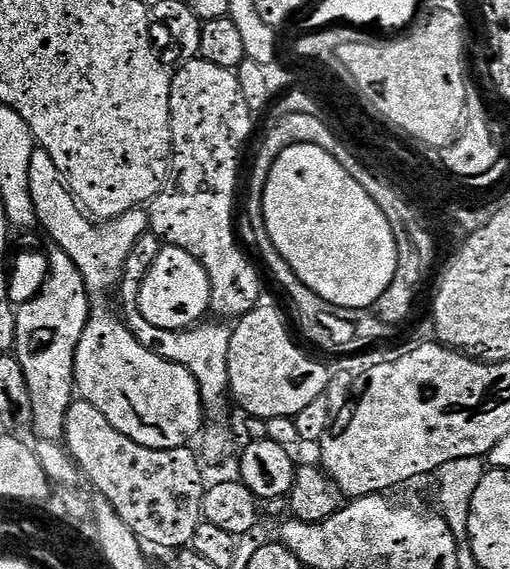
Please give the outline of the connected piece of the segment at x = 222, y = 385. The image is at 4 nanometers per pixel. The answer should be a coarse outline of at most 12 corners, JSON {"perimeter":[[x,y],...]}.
{"perimeter":[[129,304],[128,330],[147,349],[186,367],[204,412],[230,405],[232,329],[162,331]]}

